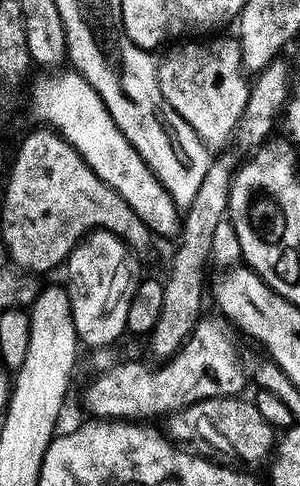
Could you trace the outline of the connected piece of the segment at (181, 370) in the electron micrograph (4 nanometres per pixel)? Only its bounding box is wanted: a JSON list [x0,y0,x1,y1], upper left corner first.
[83,317,243,421]

